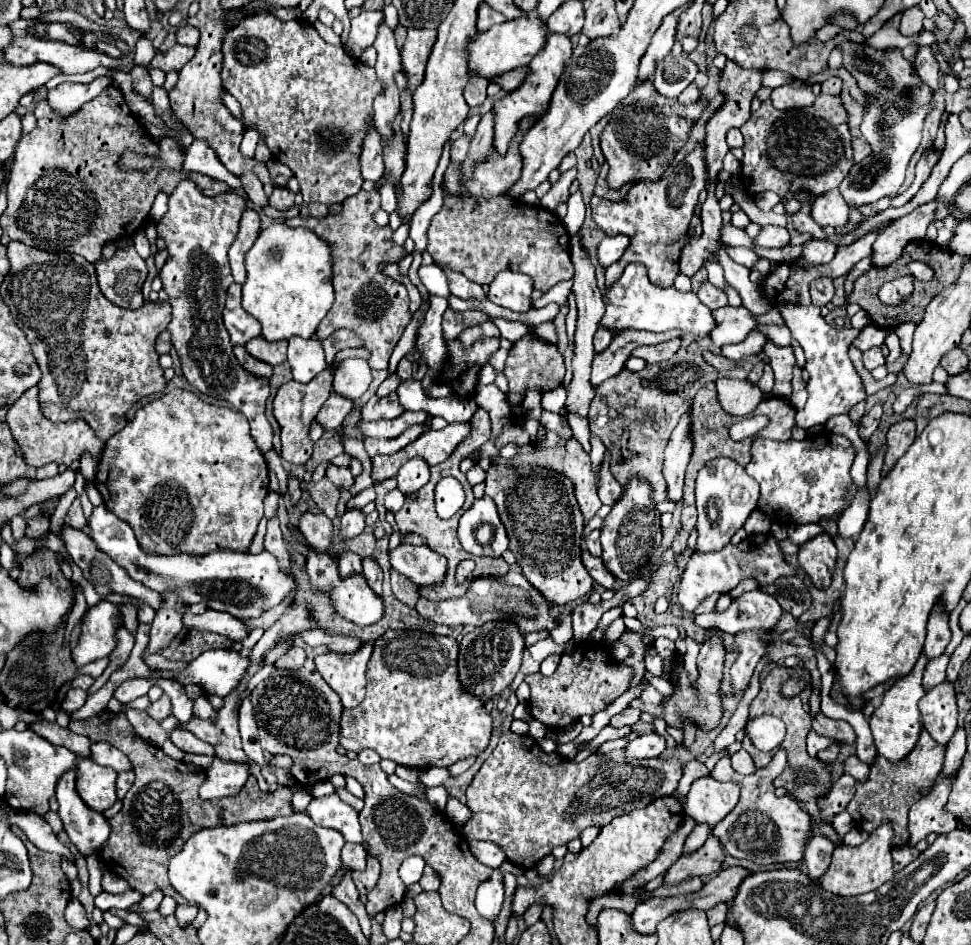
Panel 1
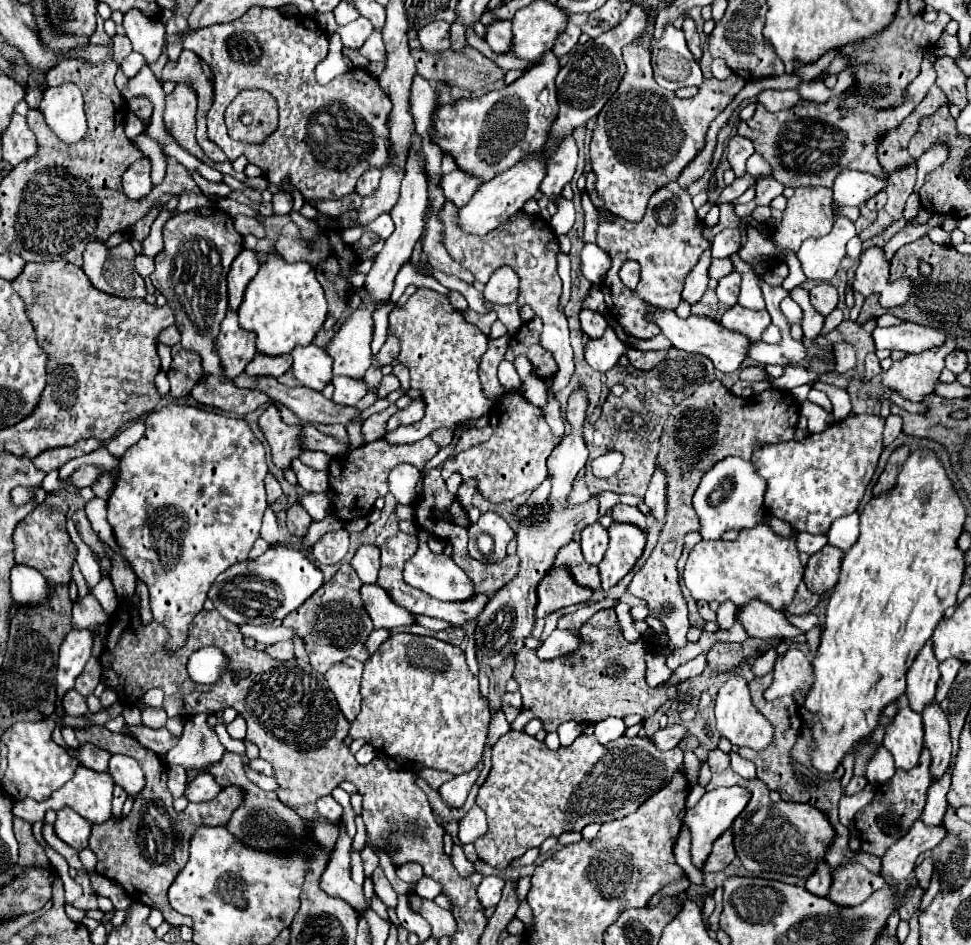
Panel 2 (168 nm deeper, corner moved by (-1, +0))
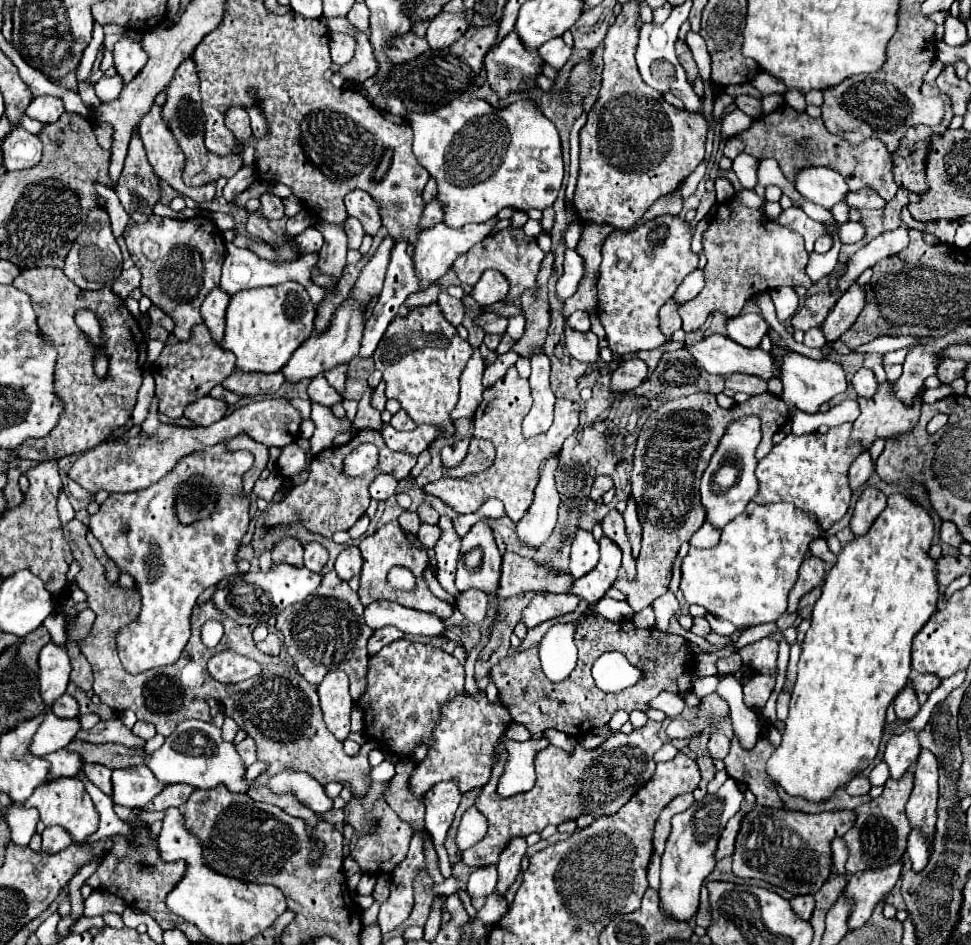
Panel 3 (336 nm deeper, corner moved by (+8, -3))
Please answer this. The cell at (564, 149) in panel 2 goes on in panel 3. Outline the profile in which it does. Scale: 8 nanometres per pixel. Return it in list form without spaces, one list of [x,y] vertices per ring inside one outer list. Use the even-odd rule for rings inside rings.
[[[456,97],[448,105],[430,113],[408,113],[408,123],[414,129],[414,155],[438,181],[438,199],[444,205],[444,223],[462,227],[466,223],[482,223],[498,215],[504,207],[546,209],[554,203],[562,179],[562,147],[556,125],[544,117],[534,101],[516,101],[496,109],[486,99]]]

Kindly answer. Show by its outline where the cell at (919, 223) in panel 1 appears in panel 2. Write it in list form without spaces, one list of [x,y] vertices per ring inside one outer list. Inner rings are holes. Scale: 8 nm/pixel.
[[[873,246],[861,254],[853,278],[853,290],[863,294],[865,298],[871,294],[879,294],[883,292],[887,278],[889,278],[889,264],[883,258],[883,250]]]

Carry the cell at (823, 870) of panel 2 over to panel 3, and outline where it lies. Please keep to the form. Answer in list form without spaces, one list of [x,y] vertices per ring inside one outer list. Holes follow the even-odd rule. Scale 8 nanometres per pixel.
[[[796,895],[790,899],[790,903],[802,919],[808,919],[810,913],[814,911],[814,895]]]

